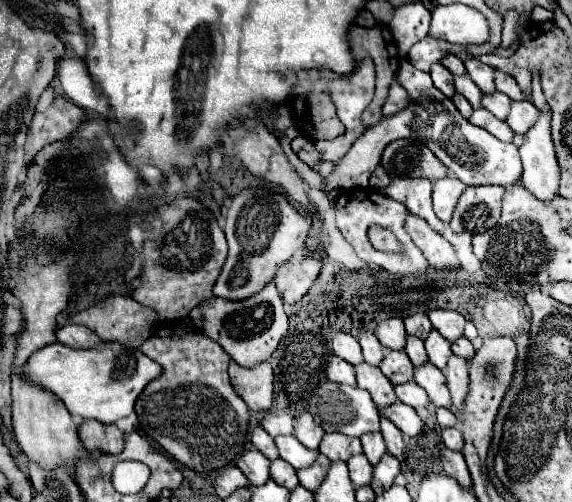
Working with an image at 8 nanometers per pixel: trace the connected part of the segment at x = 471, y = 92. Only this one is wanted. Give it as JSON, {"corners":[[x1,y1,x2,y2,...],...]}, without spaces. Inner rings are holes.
{"corners":[[467,74,455,76,455,78,453,78,453,84,455,84,455,90,457,90,459,94,463,94,463,96,471,102,473,108,479,108,479,106,481,106,481,96,483,96,483,92,479,90,479,86,477,86]]}

